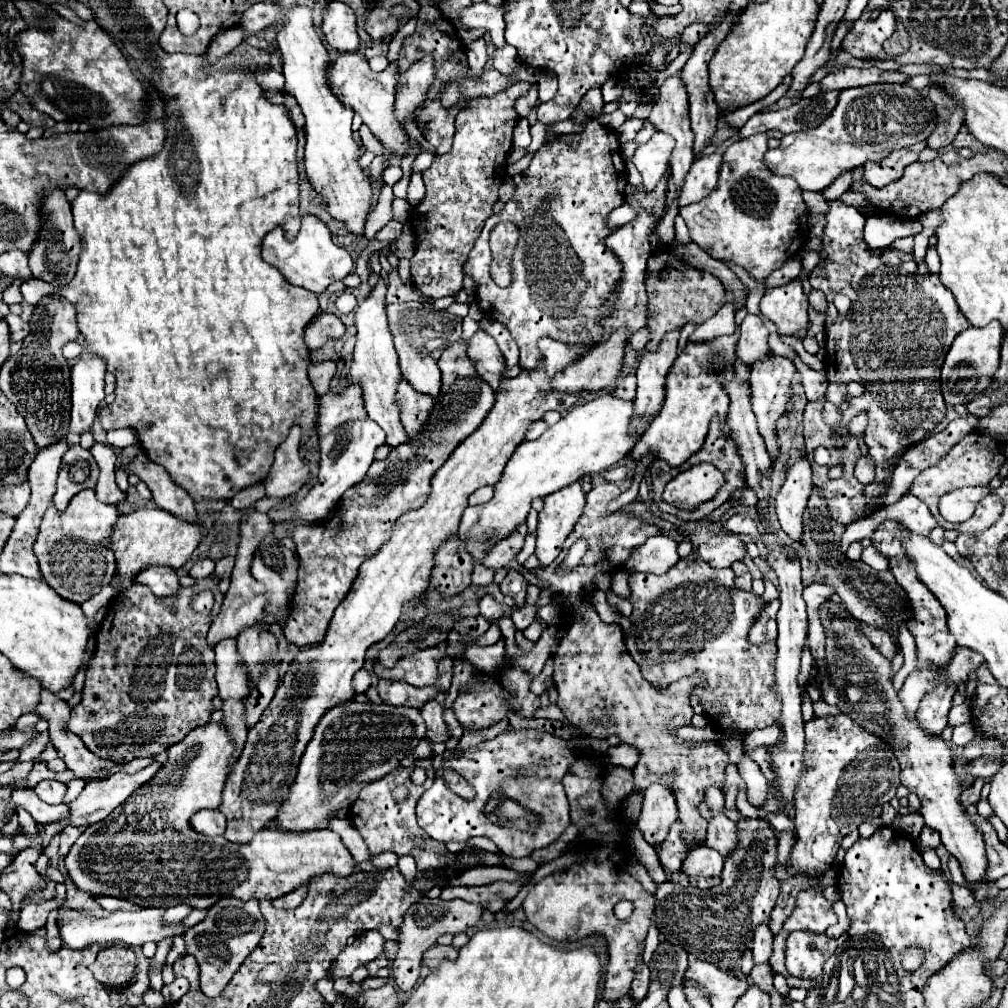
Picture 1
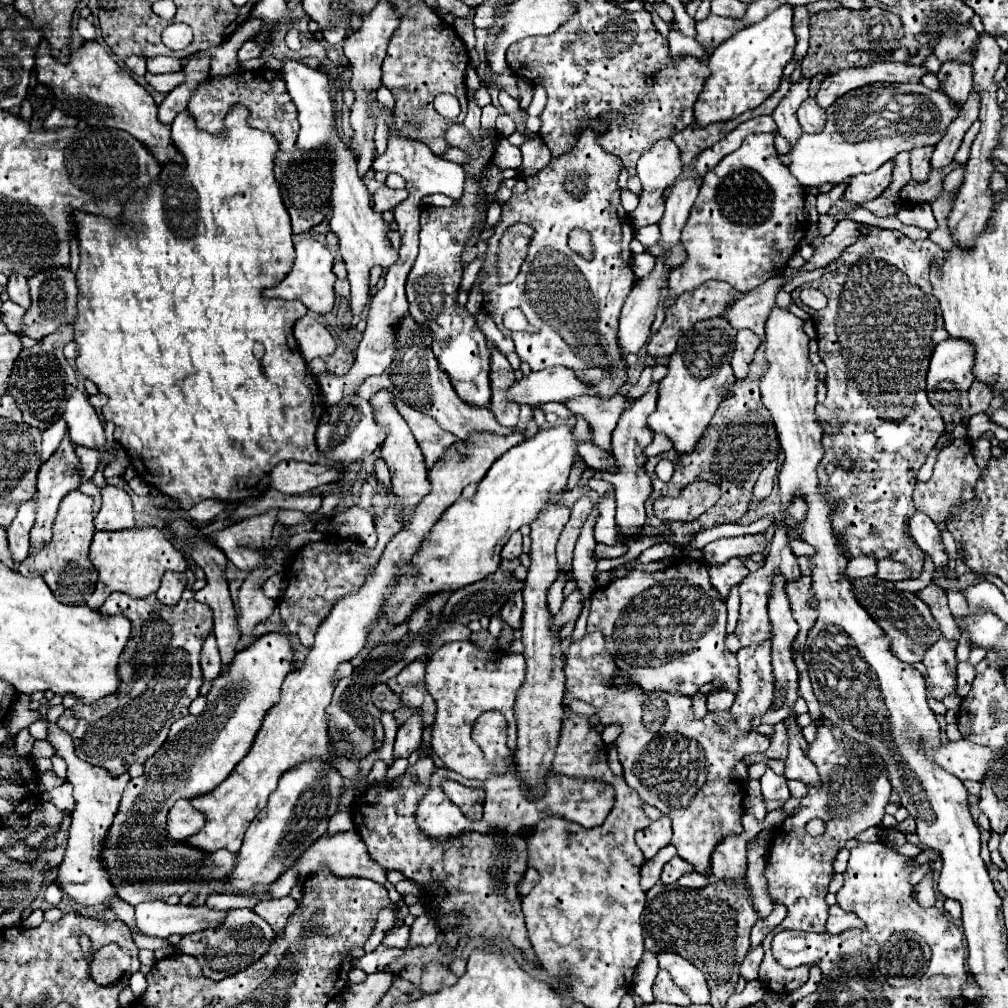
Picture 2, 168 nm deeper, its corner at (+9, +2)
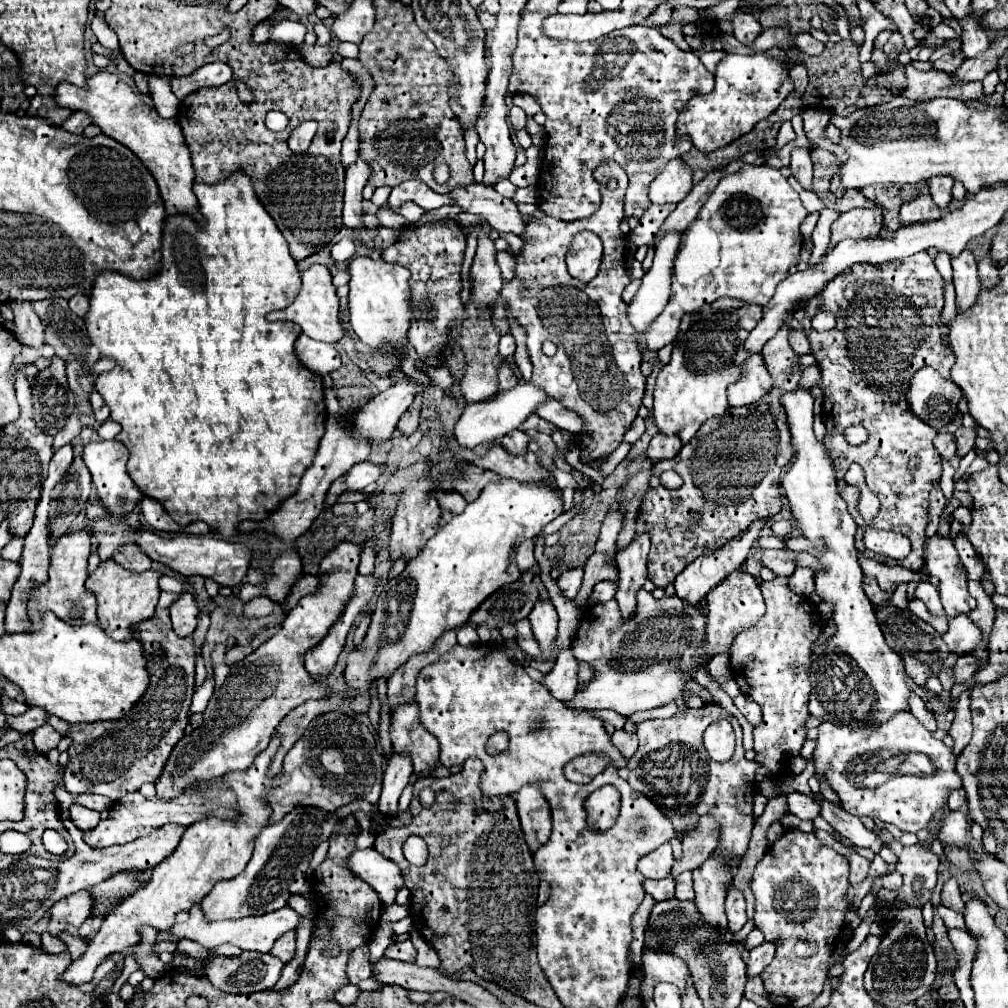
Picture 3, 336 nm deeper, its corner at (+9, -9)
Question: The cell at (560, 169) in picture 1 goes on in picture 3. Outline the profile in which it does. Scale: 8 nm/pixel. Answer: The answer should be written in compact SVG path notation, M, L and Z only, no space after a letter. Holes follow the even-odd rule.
M606 160L596 166L594 178L600 182L602 204L592 216L570 224L544 216L526 226L524 252L516 256L516 276L514 280L504 282L494 308L494 322L500 334L510 332L504 302L508 302L514 318L528 330L528 352L534 364L530 382L584 420L586 434L590 436L590 446L586 448L588 456L582 458L584 464L606 458L616 450L638 416L646 390L646 378L640 372L640 344L636 344L636 332L632 332L632 326L628 324L628 306L622 302L622 290L630 284L630 276L624 260L626 238L618 226L624 220L628 176L618 162ZM610 178L618 178L620 184L614 192L606 188ZM584 230L594 232L604 244L600 270L588 284L574 280L566 270L568 244L574 234ZM546 340L558 346L558 352L552 358L542 352Z

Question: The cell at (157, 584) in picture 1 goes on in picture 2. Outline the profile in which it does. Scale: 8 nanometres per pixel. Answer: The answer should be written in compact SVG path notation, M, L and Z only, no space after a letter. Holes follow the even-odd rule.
M168 571L162 577L160 589L156 591L156 597L164 603L164 605L176 605L182 591L186 587L186 575L184 573L176 573L176 571Z

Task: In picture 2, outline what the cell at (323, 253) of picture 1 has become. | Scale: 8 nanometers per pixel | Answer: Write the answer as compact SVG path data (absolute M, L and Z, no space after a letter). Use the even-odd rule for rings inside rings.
M300 235L294 249L296 249L296 261L292 265L292 271L272 289L264 289L264 295L280 297L280 299L296 299L296 301L302 301L308 309L324 315L334 307L334 289L332 289L336 283L336 275L332 273L334 257L328 247L324 247L314 237L308 237L308 235Z

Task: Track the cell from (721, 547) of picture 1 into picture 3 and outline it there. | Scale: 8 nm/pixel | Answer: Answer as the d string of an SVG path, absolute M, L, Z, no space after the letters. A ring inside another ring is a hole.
M764 550L764 566L768 566L776 576L792 576L796 570L798 554L792 550Z

